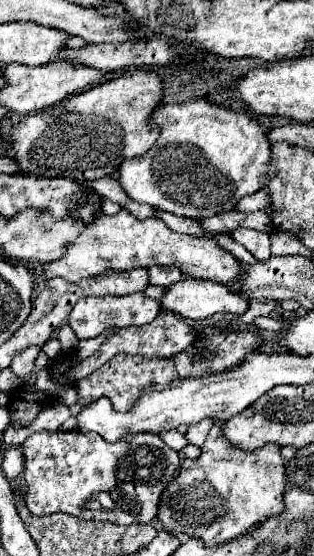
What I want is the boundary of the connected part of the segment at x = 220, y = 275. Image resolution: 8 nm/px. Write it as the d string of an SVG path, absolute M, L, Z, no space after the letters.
M121 209L115 215L101 215L95 223L87 225L87 229L77 237L77 241L67 247L67 253L61 259L43 267L43 275L45 279L63 277L67 281L79 281L83 277L99 275L107 269L127 271L135 267L153 265L179 267L185 277L211 279L223 285L239 285L243 277L241 261L227 249L219 247L215 239L201 239L175 233L157 217L139 221L125 209Z

